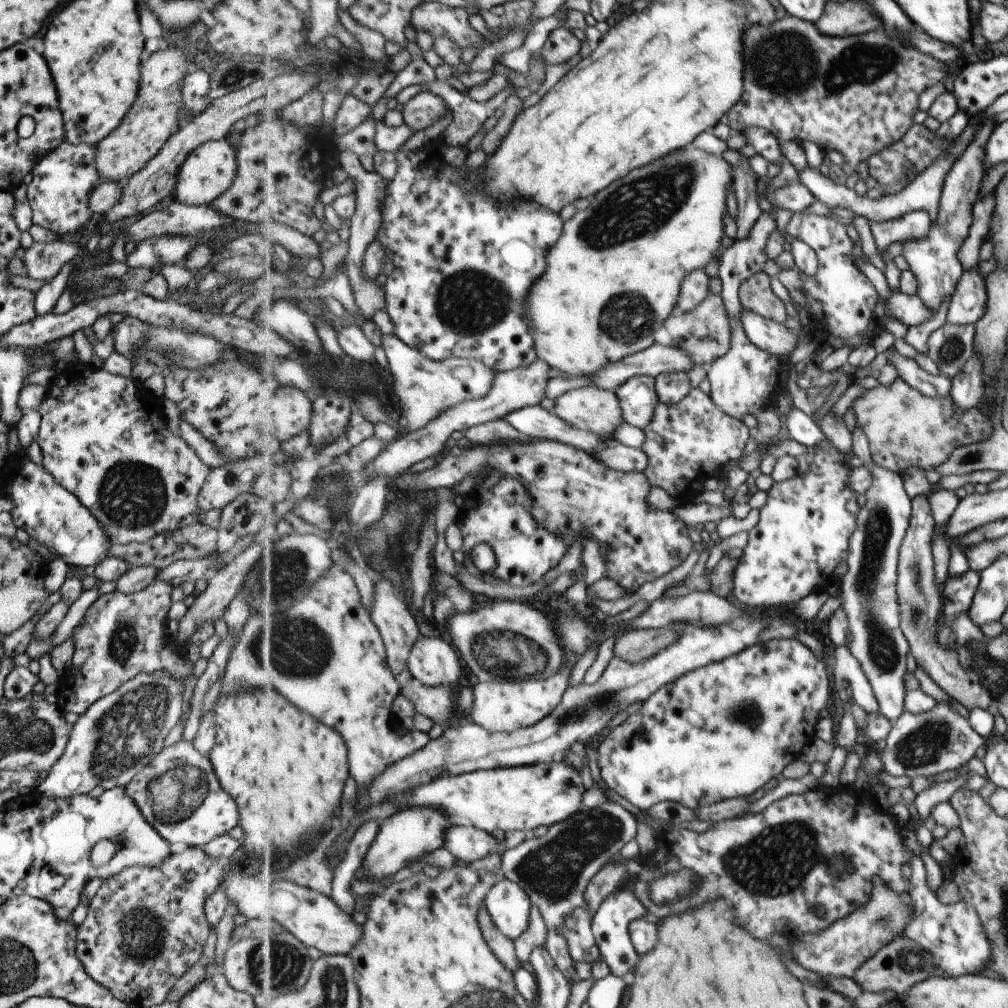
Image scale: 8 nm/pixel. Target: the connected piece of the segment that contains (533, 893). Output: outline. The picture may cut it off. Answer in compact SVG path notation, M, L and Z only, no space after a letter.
M604 802L597 808L582 807L578 814L573 814L567 821L549 827L541 838L525 839L517 847L505 850L500 855L503 877L521 886L531 898L532 906L541 910L549 930L546 949L569 984L581 979L575 972L575 960L569 953L567 938L561 934L561 926L575 908L585 905L585 890L591 880L609 862L614 861L626 845L633 842L637 836L637 826L635 816L623 806Z

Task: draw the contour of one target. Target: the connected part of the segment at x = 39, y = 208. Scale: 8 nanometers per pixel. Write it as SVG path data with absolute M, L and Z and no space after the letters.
M65 138L53 149L41 155L31 167L31 182L26 187L26 202L30 206L32 224L47 228L60 237L83 228L92 217L88 207L89 193L101 182L94 165L95 146L81 141L72 145Z

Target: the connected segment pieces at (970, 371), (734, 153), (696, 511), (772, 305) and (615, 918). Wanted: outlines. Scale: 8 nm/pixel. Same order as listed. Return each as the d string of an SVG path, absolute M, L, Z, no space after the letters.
M972 353L962 370L950 379L948 398L953 410L967 412L969 408L979 408L984 389L983 364L979 356Z
M730 147L722 155L734 167L733 189L739 204L737 216L733 219L736 227L735 239L743 240L749 236L749 232L763 214L759 188L757 188L759 176L751 168L749 158L743 156L738 149Z
M726 501L720 506L713 506L713 504L707 504L707 502L698 505L687 504L683 507L678 506L673 510L673 514L675 514L681 522L685 522L687 526L702 526L703 524L707 524L707 522L717 524L724 518L736 518L734 516L735 512L733 512L732 503L729 501Z
M765 272L751 276L740 289L740 300L744 308L759 312L761 316L775 322L787 320L785 304L775 294L775 286L771 286L772 278Z
M623 886L619 888L615 894L611 894L609 898L603 900L603 904L599 906L599 910L593 918L593 930L595 940L598 942L598 948L601 951L601 960L607 964L611 975L627 978L627 982L633 982L635 978L629 974L629 970L633 970L639 962L639 954L631 942L631 934L629 934L629 926L633 920L642 917L649 917L650 913L647 906L635 896L633 888Z

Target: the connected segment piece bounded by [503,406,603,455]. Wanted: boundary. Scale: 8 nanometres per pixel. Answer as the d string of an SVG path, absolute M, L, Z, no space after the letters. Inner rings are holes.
M531 406L511 412L503 420L507 420L515 430L529 438L561 442L585 450L590 455L603 446L599 436L589 430L569 426L569 422L563 422L559 416L545 410L543 406Z

